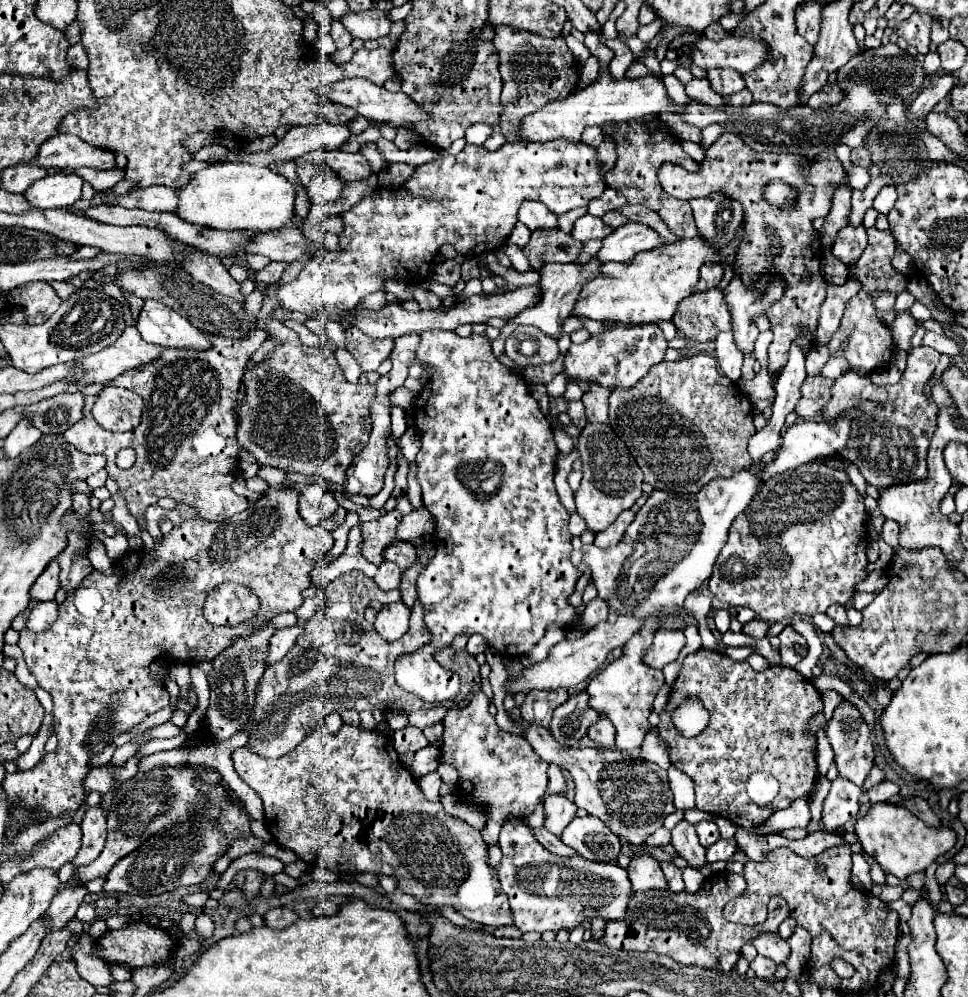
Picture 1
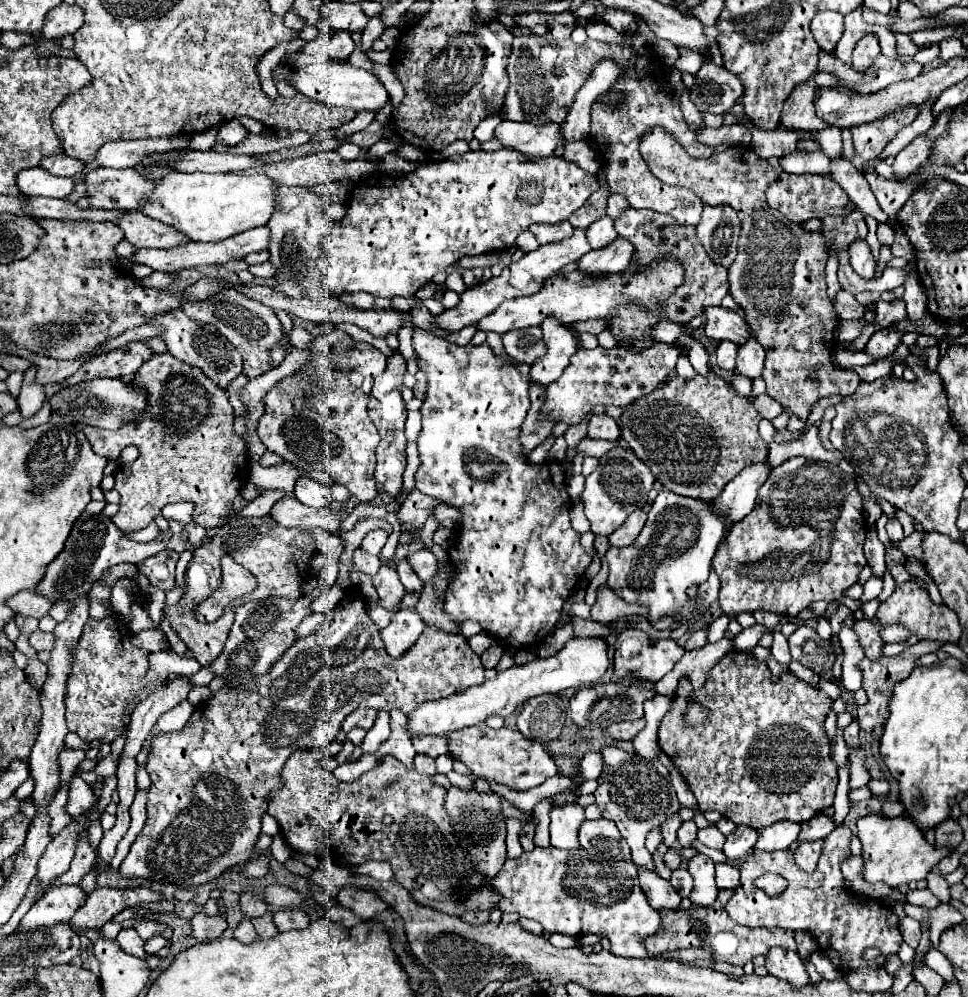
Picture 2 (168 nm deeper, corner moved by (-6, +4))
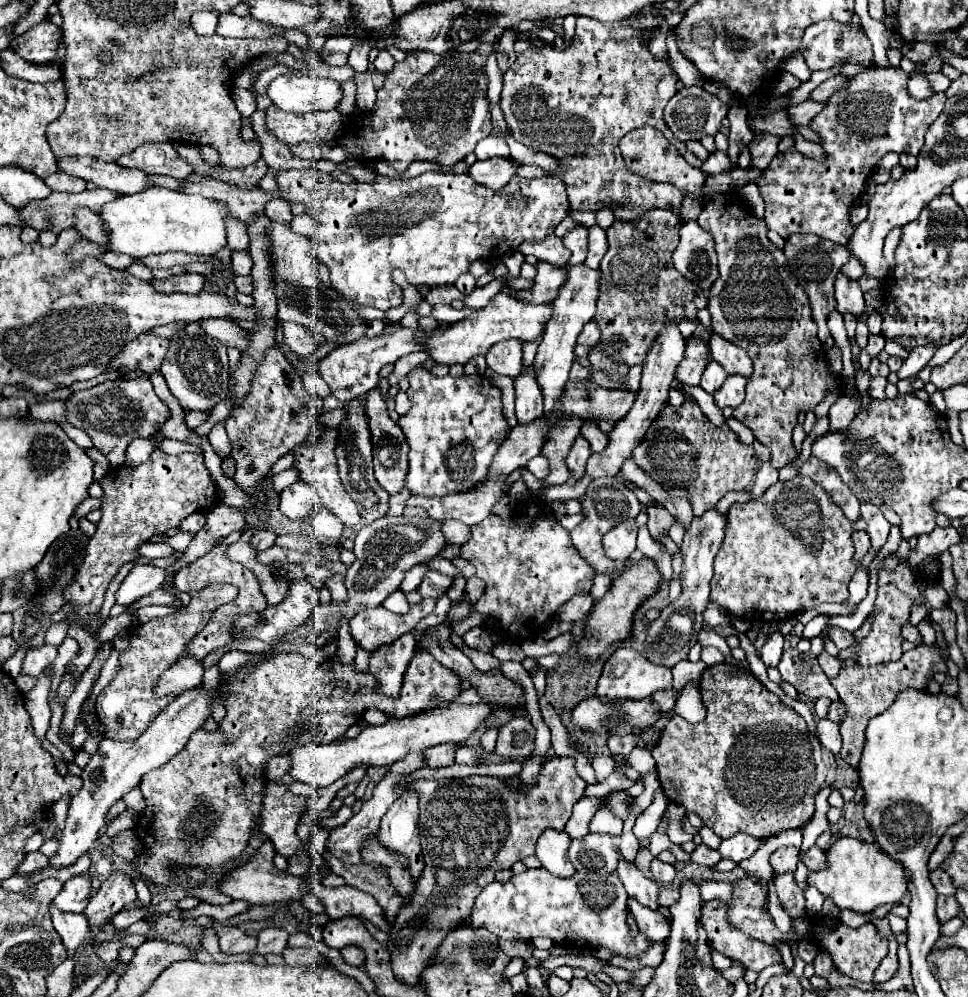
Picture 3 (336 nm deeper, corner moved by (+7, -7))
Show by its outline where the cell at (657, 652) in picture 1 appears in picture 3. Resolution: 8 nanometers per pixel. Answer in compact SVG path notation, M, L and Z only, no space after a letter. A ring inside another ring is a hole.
M620 647L604 665L596 695L608 701L620 701L620 699L644 699L656 691L670 691L670 689L672 689L672 671L668 667L650 663L642 653L630 647Z

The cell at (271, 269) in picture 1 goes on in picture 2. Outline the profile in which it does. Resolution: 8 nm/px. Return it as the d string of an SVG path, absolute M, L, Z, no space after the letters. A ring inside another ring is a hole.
M265 262L265 264L259 264L259 266L249 266L249 272L257 278L273 278L275 276L275 268L271 262Z

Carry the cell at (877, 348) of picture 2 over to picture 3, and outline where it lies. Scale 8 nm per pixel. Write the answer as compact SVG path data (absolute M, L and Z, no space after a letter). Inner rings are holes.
M870 335L868 337L868 345L866 345L866 351L870 357L878 357L878 353L884 349L884 343L886 339L882 335Z

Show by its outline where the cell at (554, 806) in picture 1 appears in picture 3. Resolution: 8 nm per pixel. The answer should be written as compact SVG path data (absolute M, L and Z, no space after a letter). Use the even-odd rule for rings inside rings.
M544 831L536 843L536 857L540 859L542 867L548 869L556 877L568 877L574 875L574 867L568 859L568 847L570 847L570 837L566 831Z

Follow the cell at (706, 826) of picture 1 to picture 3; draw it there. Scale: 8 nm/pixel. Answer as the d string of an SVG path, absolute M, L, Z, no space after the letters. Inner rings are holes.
M698 845L698 847L696 847L696 851L694 851L694 855L692 855L692 861L694 861L696 865L710 867L710 869L712 869L720 859L722 859L720 851L710 849L710 847L706 847L706 845Z

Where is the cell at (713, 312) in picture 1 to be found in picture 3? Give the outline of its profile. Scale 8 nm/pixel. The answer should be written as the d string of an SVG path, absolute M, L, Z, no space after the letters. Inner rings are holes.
M710 335L708 347L712 359L724 367L726 375L744 375L746 379L752 377L752 359L744 349L732 345L720 335Z

